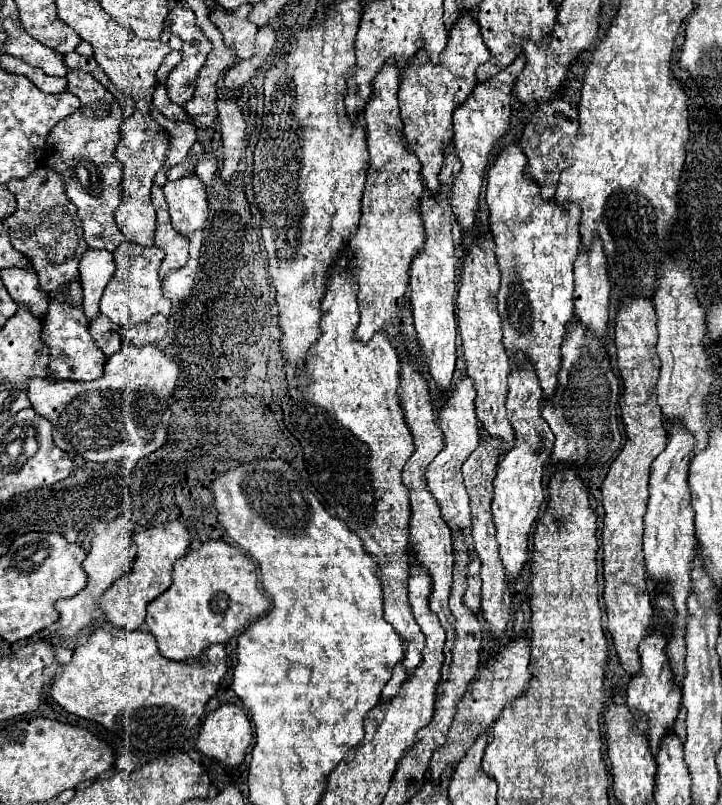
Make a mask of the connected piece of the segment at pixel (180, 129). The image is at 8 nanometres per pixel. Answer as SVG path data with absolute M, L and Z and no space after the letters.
M151 105L151 111L149 113L171 135L169 155L167 155L167 161L165 161L165 169L169 169L169 167L177 165L177 163L181 163L189 155L189 149L197 141L197 131L195 131L195 127L191 123L167 119L165 115L159 113L159 109L155 105Z

